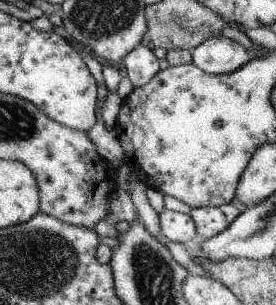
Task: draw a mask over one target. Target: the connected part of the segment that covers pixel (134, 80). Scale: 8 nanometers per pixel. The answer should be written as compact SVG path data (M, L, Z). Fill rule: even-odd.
M141 43L124 55L120 65L124 66L133 88L138 88L138 86L148 82L159 69L156 56Z

